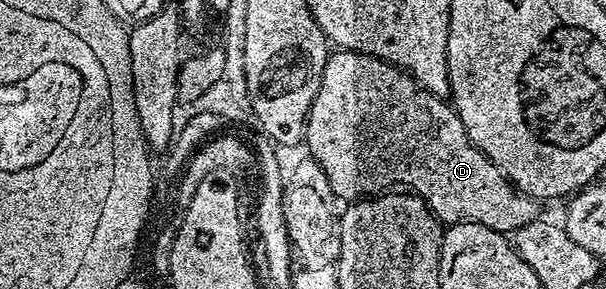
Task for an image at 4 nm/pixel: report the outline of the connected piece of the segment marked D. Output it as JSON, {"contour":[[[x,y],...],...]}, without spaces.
{"contour":[[[336,50],[334,53],[328,54],[327,64],[323,70],[323,80],[319,86],[317,97],[311,103],[311,111],[307,114],[307,130],[305,132],[305,144],[311,150],[310,158],[319,164],[319,170],[322,178],[331,182],[331,187],[340,195],[341,198],[347,199],[343,201],[358,201],[364,197],[374,197],[384,189],[391,189],[394,183],[400,183],[400,188],[410,189],[414,194],[418,195],[424,203],[430,207],[435,218],[440,224],[450,225],[453,223],[480,223],[494,231],[502,231],[504,233],[514,233],[519,227],[529,225],[537,218],[536,200],[530,195],[524,195],[518,190],[514,183],[499,170],[497,165],[493,165],[493,161],[489,161],[489,157],[480,148],[472,143],[471,138],[467,135],[465,125],[461,121],[461,117],[455,111],[454,106],[446,98],[429,93],[420,83],[408,75],[407,72],[399,67],[393,66],[391,63],[381,61],[372,55],[362,55],[356,51]]]}

